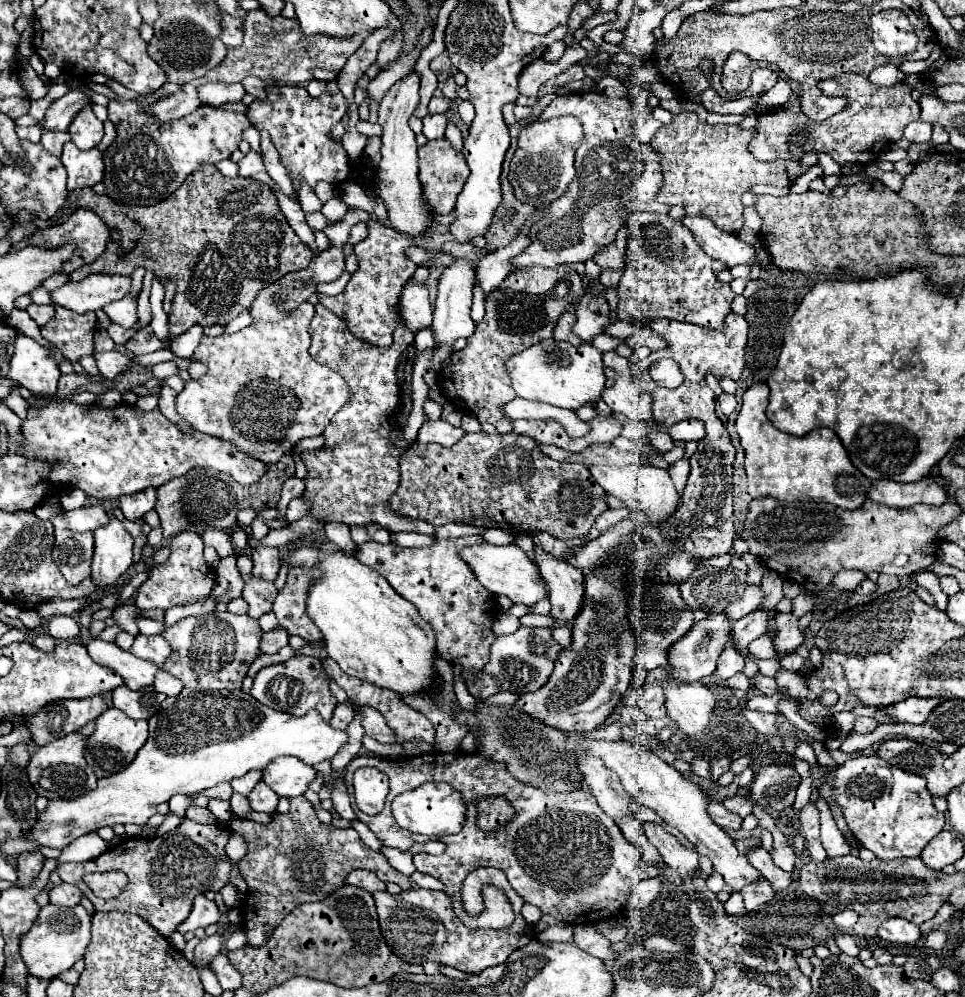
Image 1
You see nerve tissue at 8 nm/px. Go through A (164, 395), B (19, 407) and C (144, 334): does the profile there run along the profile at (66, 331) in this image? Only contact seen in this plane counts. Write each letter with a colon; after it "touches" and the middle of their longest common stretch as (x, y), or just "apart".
A: apart
B: apart
C: apart

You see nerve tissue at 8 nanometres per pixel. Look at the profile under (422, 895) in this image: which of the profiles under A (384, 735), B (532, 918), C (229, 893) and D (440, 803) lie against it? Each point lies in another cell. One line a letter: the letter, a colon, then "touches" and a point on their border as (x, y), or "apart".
A: apart
B: touches (524, 917)
C: apart
D: apart

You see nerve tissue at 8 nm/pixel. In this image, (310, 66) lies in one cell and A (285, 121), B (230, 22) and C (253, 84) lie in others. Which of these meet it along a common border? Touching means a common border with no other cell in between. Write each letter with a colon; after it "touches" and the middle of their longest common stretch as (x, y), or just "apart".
A: touches (287, 83)
B: touches (240, 44)
C: touches (257, 76)

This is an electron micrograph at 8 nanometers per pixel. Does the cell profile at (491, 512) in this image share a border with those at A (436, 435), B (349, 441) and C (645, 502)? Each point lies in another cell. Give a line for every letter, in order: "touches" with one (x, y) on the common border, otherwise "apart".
A: touches (439, 443)
B: touches (395, 491)
C: touches (598, 484)

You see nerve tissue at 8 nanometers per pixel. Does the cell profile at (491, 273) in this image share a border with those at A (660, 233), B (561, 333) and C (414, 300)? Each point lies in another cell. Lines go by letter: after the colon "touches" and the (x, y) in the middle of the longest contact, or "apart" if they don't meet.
A: apart
B: apart
C: apart

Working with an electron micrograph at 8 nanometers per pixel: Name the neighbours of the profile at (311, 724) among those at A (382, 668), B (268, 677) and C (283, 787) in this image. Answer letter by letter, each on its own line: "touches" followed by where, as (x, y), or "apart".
A: apart
B: touches (287, 711)
C: touches (288, 756)

